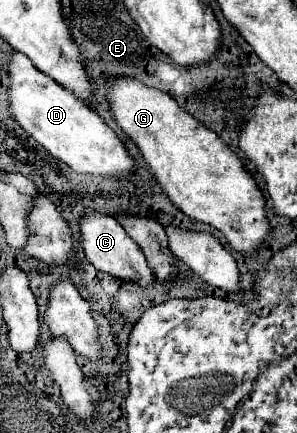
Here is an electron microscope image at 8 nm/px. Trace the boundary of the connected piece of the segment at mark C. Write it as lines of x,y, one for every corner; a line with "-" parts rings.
84,209
80,221
78,221
78,227
80,227
80,235
78,235
78,241
80,241
80,247
84,249
84,255
86,259
98,269
98,271
106,271
118,279
130,279
130,281
136,281
142,285
142,287
148,287
152,281
154,281
154,273
152,269
146,265
146,257
144,253
140,251
140,247
128,237
128,233
120,227
120,223
110,217
110,215
104,215
96,209

